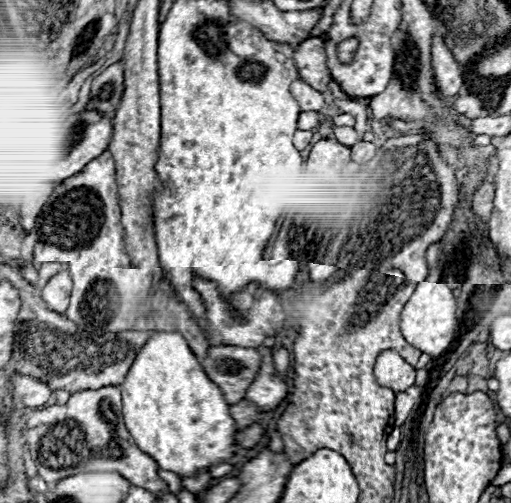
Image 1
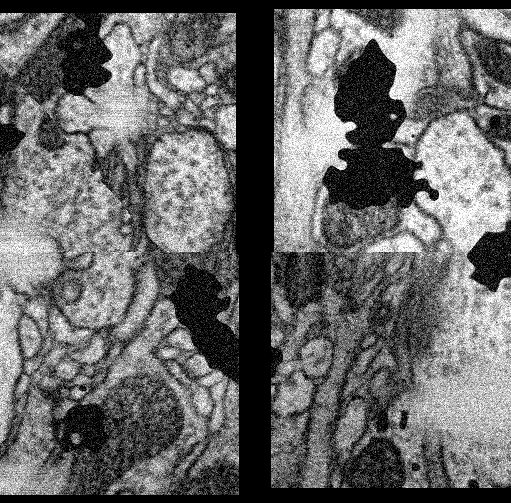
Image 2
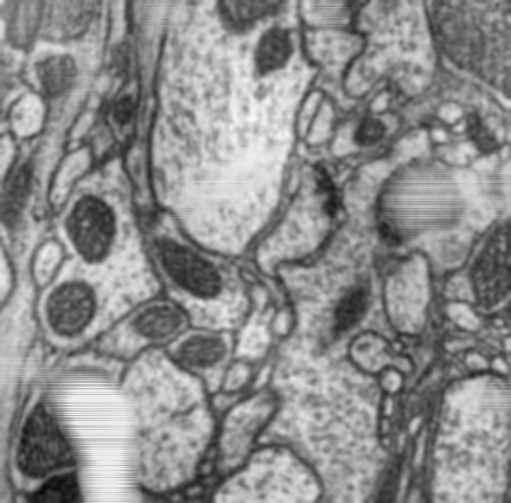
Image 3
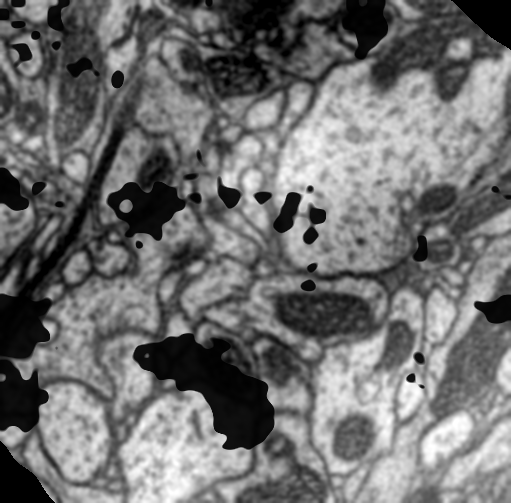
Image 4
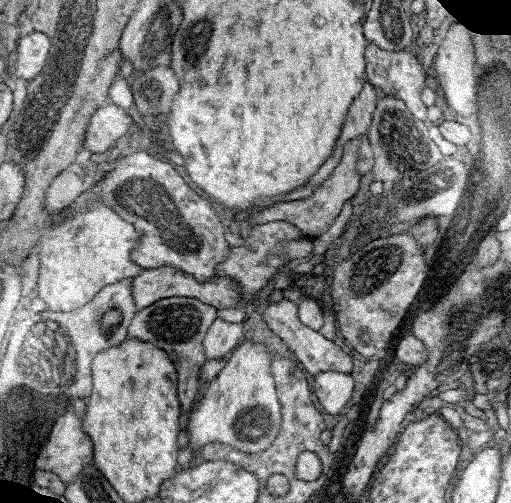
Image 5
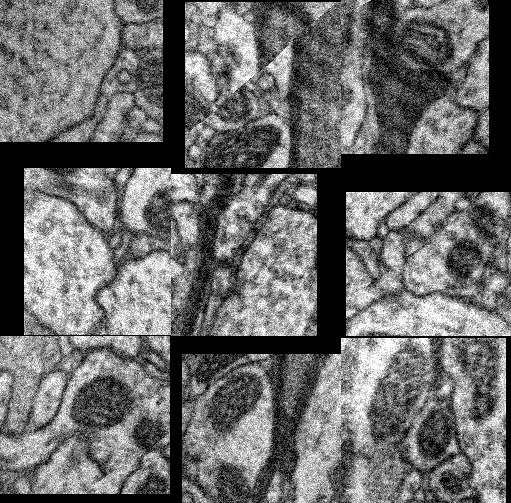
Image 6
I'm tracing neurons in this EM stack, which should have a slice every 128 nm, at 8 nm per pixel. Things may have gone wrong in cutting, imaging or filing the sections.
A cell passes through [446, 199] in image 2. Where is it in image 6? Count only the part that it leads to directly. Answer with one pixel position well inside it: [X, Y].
[58, 254]

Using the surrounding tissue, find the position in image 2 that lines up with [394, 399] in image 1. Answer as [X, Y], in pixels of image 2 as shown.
[94, 144]

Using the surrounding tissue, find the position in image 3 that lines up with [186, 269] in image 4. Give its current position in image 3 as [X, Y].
[289, 306]

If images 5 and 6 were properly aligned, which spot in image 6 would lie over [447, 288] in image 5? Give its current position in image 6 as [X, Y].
[301, 420]

